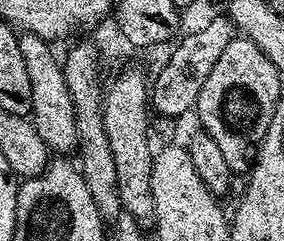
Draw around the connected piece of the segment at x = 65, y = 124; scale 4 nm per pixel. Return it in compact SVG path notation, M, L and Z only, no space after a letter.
M22 33L18 37L19 52L23 52L23 64L27 64L27 76L31 79L31 115L39 136L49 145L50 151L72 150L77 147L77 113L71 92L67 88L65 68L60 57L53 55L48 41L34 34Z

